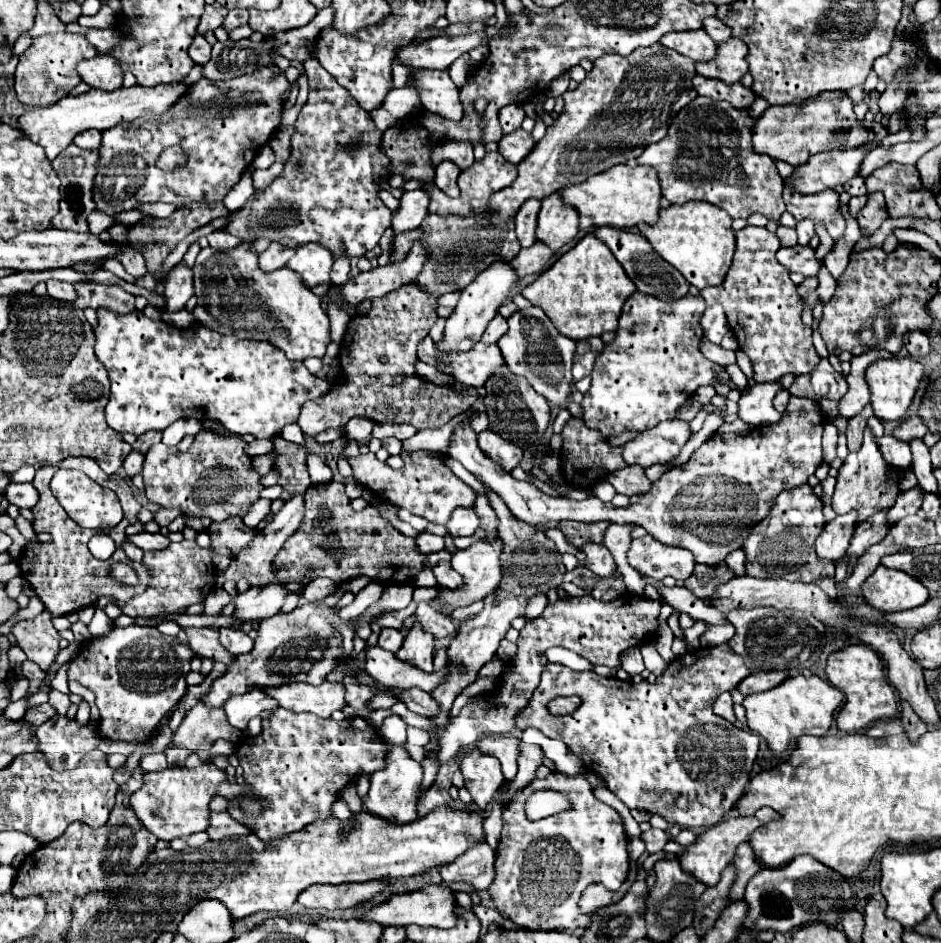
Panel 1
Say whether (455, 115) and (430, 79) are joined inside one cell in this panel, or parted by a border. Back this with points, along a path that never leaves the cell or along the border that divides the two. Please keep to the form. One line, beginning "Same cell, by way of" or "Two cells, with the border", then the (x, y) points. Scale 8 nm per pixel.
Same cell, by way of (444, 98)

